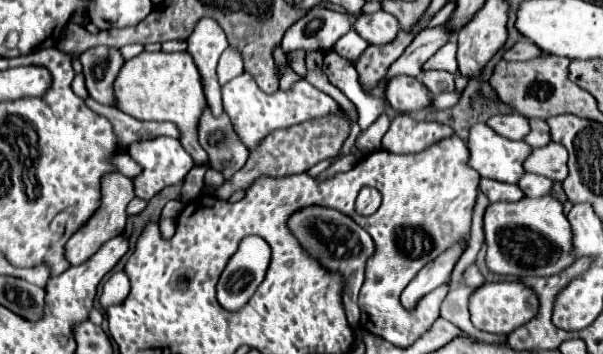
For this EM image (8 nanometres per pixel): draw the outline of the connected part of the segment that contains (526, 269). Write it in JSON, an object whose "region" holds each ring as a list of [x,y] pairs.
{"region":[[[552,195],[550,197],[538,197],[530,199],[524,197],[518,203],[492,203],[488,205],[484,213],[484,235],[486,235],[486,245],[488,245],[488,255],[486,255],[486,265],[490,271],[500,273],[500,275],[514,275],[514,277],[550,277],[554,273],[564,271],[570,267],[576,257],[574,257],[574,245],[572,245],[572,229],[562,213],[562,203],[556,201]]]}

